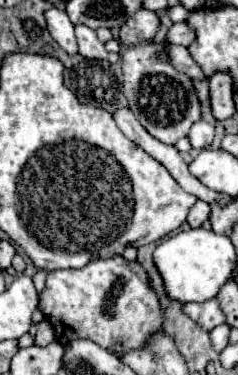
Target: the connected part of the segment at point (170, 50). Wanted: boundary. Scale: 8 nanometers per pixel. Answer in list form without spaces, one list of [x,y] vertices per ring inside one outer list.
[[[167,45],[167,55],[169,55],[169,63],[185,73],[191,79],[203,79],[205,75],[201,75],[201,69],[193,63],[193,59],[189,59],[189,49],[181,47],[181,45]]]

